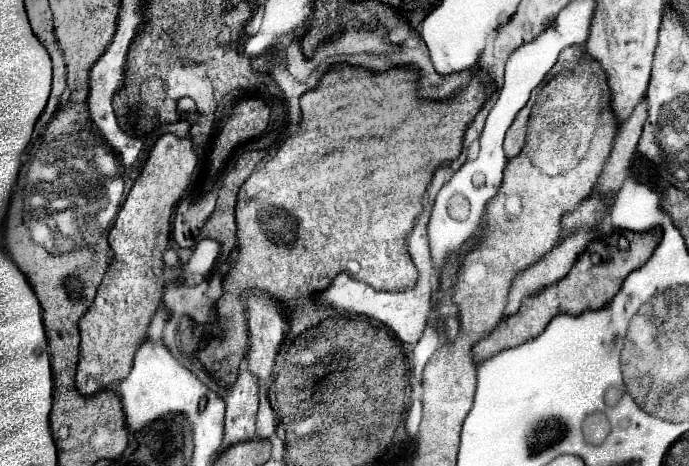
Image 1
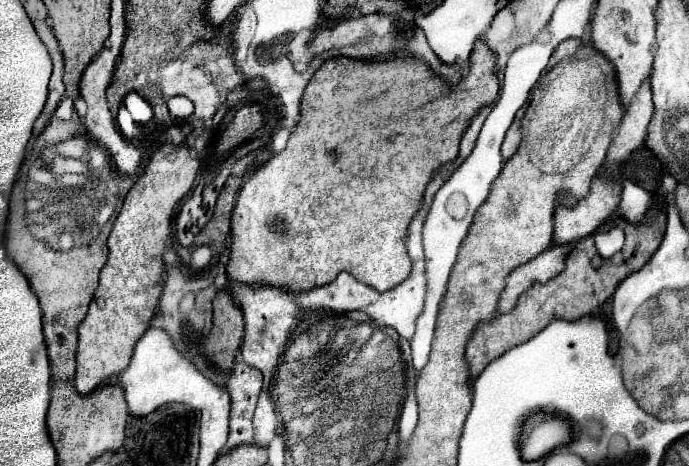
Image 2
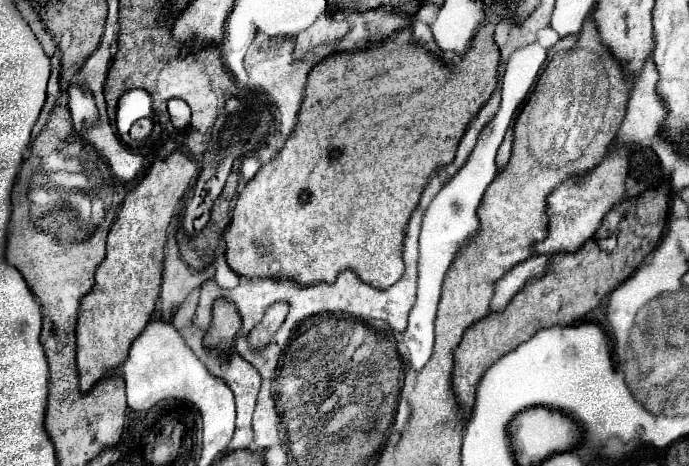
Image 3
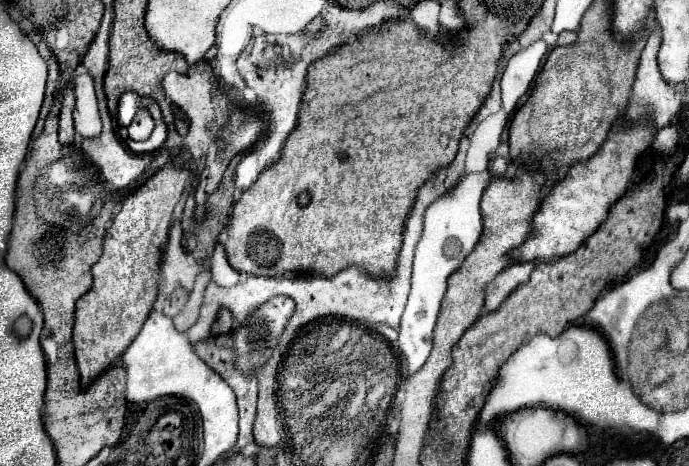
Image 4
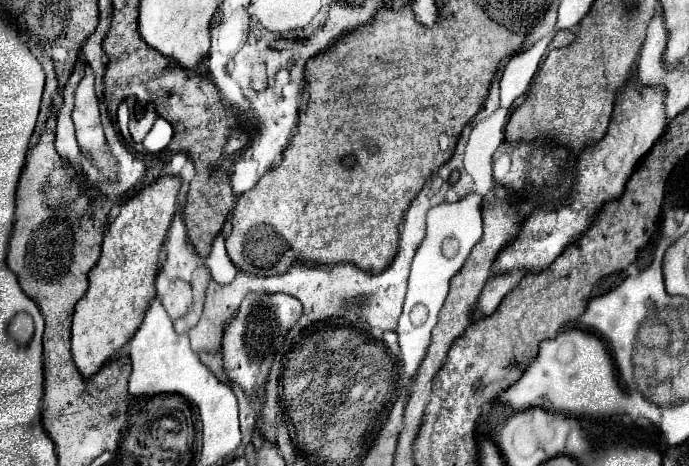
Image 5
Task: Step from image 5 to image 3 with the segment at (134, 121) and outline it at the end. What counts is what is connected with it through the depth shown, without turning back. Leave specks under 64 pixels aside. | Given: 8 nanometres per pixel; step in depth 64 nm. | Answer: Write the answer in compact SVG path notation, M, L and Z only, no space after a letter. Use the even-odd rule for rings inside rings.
M142 118L142 120L134 122L134 126L130 130L130 136L134 140L144 140L144 138L150 136L150 132L152 132L152 120L150 118Z

